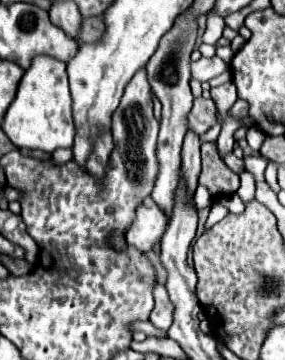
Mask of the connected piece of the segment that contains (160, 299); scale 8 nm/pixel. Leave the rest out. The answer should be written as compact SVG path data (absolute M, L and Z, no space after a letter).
M160 282L154 284L154 300L156 300L156 306L154 306L152 314L150 314L150 322L160 330L168 330L170 324L173 323L174 307L164 284L160 284Z

